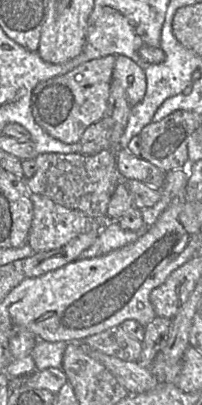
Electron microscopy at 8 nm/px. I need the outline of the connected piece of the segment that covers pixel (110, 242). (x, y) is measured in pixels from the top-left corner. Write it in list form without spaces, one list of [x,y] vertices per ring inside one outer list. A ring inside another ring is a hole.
[[[118,221],[106,222],[95,242],[84,250],[79,258],[88,259],[107,254],[127,244],[135,242],[147,231],[145,225],[137,231],[123,230]]]

